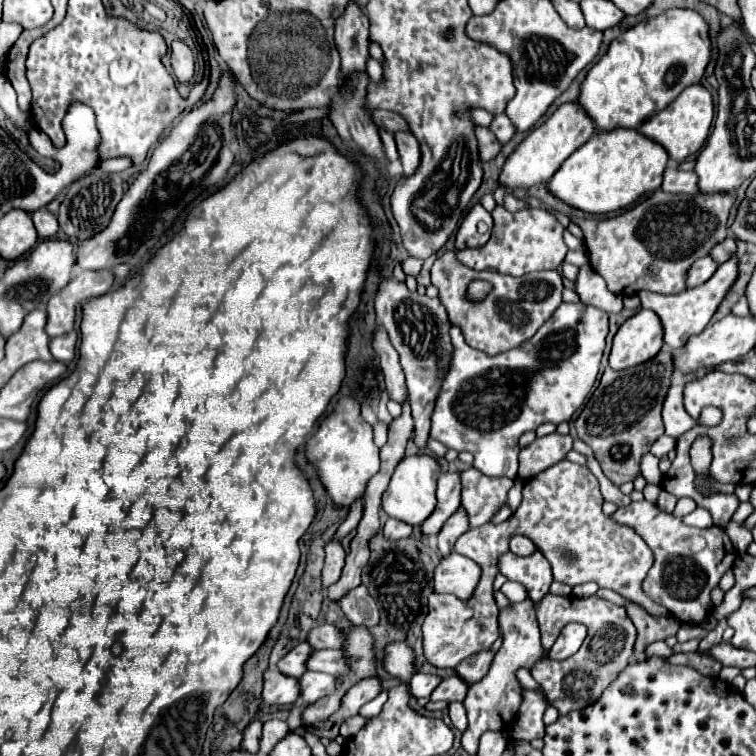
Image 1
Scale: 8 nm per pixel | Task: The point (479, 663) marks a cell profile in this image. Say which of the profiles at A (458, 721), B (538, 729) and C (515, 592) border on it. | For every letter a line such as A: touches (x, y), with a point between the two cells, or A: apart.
A: apart
B: apart
C: apart

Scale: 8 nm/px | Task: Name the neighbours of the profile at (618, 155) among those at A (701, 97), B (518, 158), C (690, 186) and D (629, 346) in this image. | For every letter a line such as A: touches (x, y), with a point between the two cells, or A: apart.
A: touches (657, 142)
B: touches (570, 155)
C: touches (663, 174)
D: apart

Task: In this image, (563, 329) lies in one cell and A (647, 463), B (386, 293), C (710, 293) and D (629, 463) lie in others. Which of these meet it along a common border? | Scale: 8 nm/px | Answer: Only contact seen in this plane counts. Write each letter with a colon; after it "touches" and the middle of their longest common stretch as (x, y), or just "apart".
A: apart
B: touches (442, 380)
C: apart
D: touches (582, 406)

